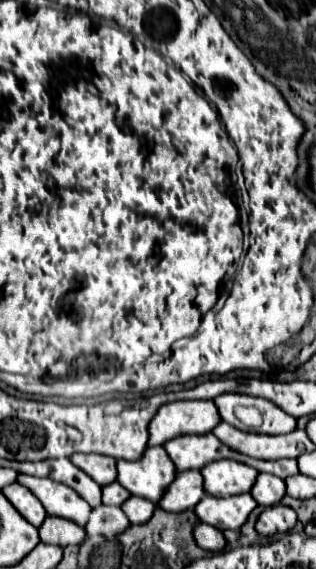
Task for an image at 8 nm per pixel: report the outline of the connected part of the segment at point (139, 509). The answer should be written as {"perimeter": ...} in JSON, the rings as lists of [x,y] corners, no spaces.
{"perimeter":[[[130,496],[120,508],[128,516],[130,524],[144,524],[144,522],[148,522],[148,518],[152,518],[156,504],[148,502],[146,498],[140,498],[140,496]]]}

